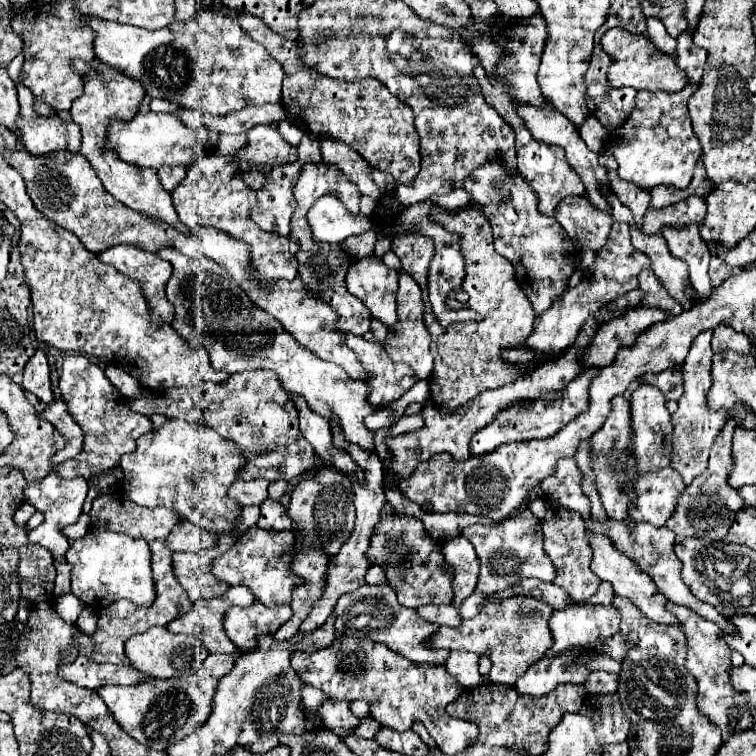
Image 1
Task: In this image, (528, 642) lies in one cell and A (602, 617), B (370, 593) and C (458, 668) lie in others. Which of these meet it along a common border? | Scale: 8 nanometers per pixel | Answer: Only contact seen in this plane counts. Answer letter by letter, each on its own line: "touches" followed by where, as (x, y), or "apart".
A: touches (550, 632)
B: touches (434, 647)
C: touches (466, 651)

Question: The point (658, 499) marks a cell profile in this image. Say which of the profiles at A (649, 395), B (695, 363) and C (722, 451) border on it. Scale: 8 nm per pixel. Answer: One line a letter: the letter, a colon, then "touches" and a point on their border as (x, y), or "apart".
A: touches (652, 472)
B: touches (677, 473)
C: touches (676, 504)

